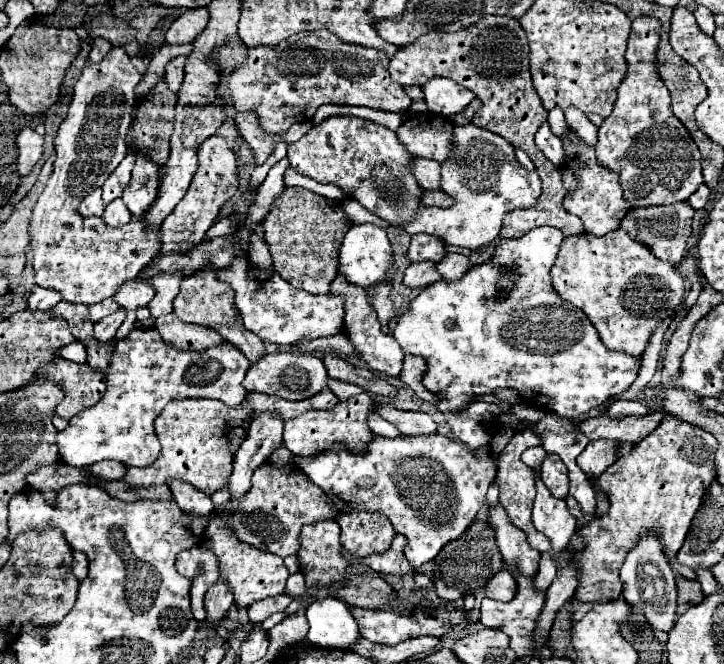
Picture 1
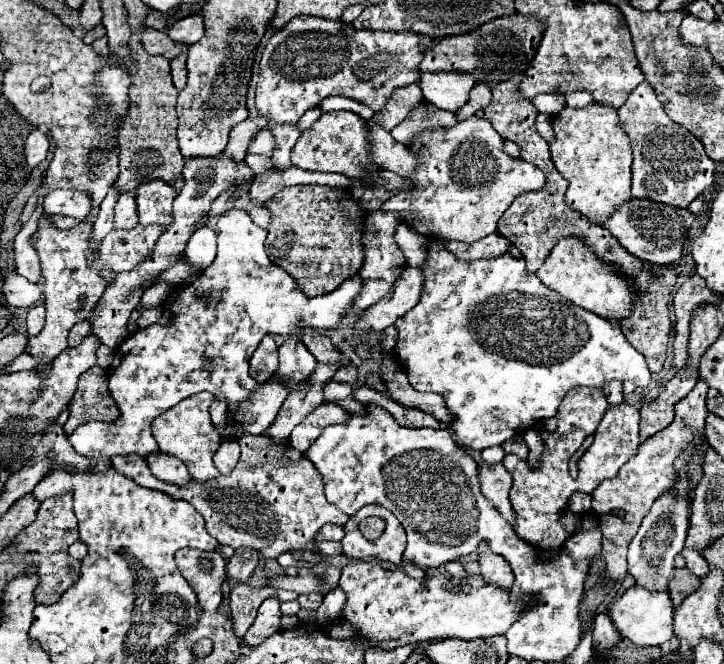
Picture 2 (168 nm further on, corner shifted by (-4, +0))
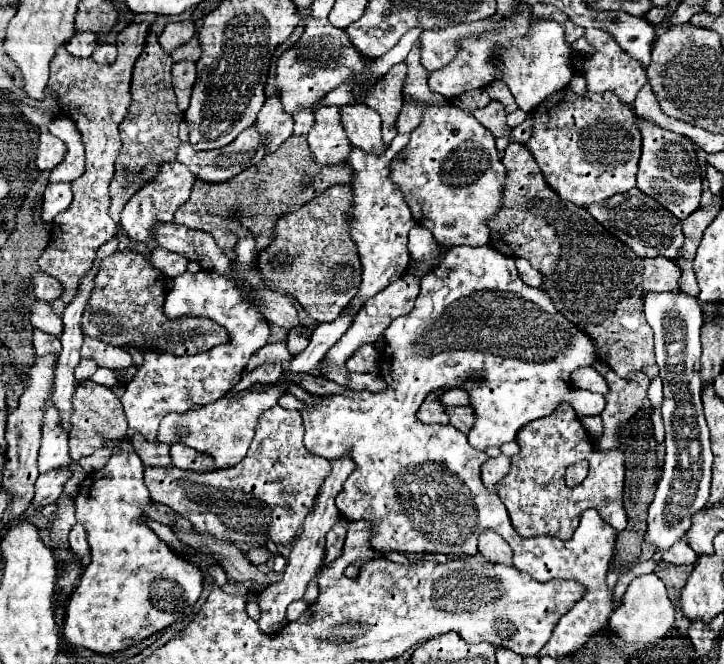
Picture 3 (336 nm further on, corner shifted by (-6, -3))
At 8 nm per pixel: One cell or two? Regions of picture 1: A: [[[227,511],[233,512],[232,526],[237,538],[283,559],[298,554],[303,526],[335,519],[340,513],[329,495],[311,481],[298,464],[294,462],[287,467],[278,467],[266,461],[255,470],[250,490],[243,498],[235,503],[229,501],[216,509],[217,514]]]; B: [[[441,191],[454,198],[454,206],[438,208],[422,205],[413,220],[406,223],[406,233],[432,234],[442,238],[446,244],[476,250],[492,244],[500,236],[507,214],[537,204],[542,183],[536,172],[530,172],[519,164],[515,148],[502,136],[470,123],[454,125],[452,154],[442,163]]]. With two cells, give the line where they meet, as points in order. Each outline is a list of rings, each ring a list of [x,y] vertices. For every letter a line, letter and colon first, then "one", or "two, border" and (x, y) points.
A: one
B: one

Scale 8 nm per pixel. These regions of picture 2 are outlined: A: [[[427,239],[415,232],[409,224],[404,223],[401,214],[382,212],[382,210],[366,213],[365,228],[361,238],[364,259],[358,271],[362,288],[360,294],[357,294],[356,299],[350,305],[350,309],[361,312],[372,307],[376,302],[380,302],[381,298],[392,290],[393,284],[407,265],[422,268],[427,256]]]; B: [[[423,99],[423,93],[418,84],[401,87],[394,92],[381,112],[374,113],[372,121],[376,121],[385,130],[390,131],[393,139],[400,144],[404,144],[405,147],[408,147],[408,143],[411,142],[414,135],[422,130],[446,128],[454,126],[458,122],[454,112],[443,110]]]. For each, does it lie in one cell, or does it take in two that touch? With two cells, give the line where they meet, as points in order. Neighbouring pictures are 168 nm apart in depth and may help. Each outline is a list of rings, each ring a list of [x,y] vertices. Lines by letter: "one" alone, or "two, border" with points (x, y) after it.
A: two, border (402, 221), (396, 227), (393, 236), (408, 264)
B: two, border (423, 100), (418, 102), (390, 131)

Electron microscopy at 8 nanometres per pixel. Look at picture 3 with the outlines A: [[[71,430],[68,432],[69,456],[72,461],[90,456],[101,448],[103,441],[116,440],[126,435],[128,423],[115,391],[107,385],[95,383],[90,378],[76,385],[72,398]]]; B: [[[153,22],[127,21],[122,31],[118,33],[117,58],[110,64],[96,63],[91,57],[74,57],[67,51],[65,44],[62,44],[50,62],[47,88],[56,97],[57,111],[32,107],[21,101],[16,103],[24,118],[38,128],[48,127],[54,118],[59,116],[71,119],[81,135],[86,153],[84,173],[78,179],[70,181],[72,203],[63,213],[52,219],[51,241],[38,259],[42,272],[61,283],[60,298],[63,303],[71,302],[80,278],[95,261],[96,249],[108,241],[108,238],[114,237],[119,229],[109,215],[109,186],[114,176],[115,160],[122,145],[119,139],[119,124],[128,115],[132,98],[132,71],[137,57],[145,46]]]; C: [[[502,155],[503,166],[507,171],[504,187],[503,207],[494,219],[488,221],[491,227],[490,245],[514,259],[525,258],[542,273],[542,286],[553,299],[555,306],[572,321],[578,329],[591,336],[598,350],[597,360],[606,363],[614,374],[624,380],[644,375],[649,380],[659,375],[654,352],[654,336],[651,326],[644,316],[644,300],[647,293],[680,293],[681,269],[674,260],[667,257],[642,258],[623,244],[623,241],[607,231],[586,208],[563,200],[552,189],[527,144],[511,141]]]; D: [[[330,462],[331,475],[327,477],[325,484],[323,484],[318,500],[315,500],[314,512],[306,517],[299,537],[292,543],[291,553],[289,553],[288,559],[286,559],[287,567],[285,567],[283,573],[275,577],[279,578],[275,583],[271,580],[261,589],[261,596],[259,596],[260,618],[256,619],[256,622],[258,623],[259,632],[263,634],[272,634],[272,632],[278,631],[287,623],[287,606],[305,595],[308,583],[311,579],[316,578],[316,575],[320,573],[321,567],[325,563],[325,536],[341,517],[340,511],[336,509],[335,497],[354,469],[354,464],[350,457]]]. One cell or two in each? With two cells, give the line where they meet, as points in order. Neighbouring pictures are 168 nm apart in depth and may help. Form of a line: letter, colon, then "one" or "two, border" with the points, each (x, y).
A: one
B: one
C: one
D: one

